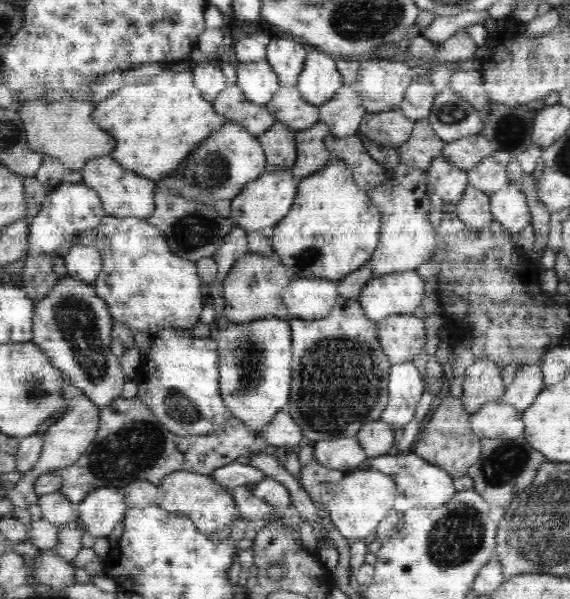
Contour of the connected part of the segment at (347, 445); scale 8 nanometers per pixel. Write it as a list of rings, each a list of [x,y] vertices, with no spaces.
[[[356,436],[314,442],[314,459],[329,469],[348,470],[368,459]]]

